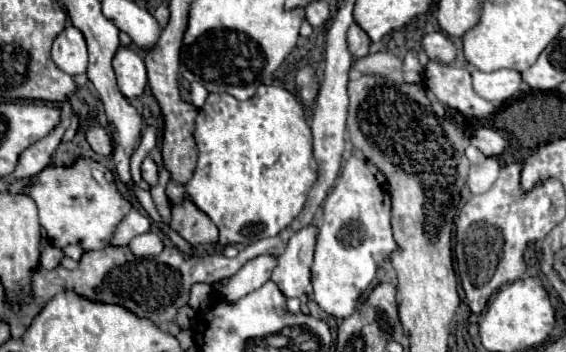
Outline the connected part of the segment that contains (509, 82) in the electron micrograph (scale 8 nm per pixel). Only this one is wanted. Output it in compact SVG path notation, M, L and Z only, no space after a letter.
M499 69L491 73L473 71L473 89L477 95L491 103L505 103L507 99L515 97L521 89L521 73L513 69Z

